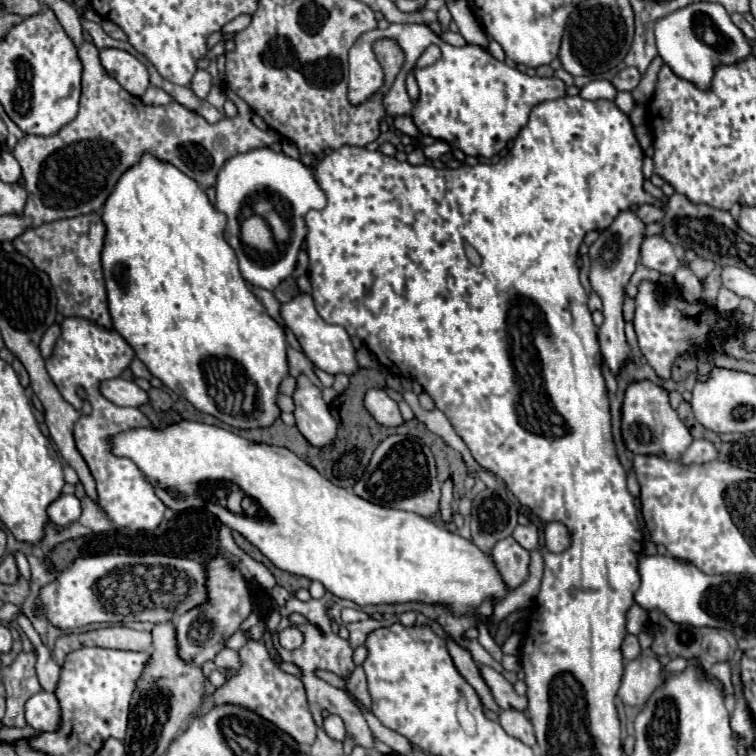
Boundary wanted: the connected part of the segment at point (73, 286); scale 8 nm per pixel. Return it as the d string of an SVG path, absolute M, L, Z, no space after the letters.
M90 213L90 215L50 221L50 223L42 223L40 227L26 229L22 235L18 235L12 241L12 245L22 255L28 255L28 259L32 259L36 267L48 273L58 297L58 311L64 317L84 317L110 331L112 321L108 313L106 287L104 287L104 275L100 263L104 231L106 229L100 215Z

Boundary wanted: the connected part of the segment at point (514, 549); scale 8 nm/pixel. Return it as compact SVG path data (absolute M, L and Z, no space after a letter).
M514 537L500 539L492 549L492 559L510 589L516 589L526 581L530 553Z

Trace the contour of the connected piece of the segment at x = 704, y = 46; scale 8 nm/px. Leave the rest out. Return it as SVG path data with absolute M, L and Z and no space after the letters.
M692 3L656 23L656 47L662 61L682 79L700 89L710 89L716 67L736 65L752 55L752 45L732 23L720 3Z

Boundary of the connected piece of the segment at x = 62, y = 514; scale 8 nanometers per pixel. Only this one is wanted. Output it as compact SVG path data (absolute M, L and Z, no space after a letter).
M60 493L56 501L52 501L48 505L48 519L60 527L64 525L70 525L74 521L78 521L80 517L80 501L76 499L76 495L66 495L66 493Z

